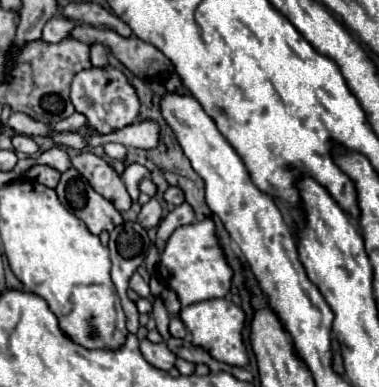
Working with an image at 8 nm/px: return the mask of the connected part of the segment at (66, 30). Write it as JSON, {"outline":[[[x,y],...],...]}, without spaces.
{"outline":[[[54,16],[54,18],[50,18],[48,24],[44,26],[42,40],[44,40],[44,42],[60,42],[60,40],[64,40],[64,38],[70,34],[70,30],[72,30],[74,26],[76,26],[74,22],[66,20],[66,18],[62,18],[62,16]]]}

